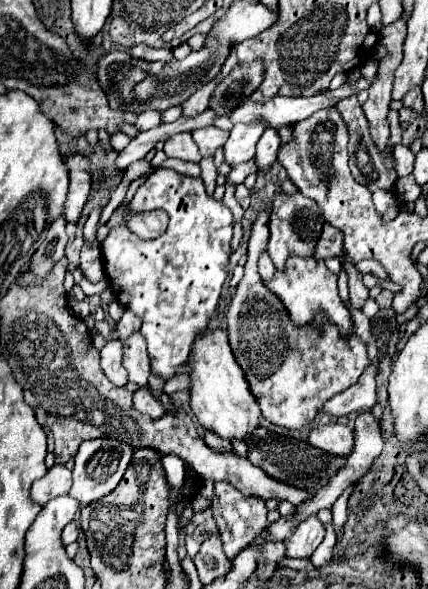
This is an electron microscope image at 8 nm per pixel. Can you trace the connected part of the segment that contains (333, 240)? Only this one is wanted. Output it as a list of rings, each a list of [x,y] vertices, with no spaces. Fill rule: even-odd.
[[[323,224],[323,232],[315,246],[315,258],[325,260],[329,256],[339,256],[343,250],[343,232],[335,230],[331,224]]]

